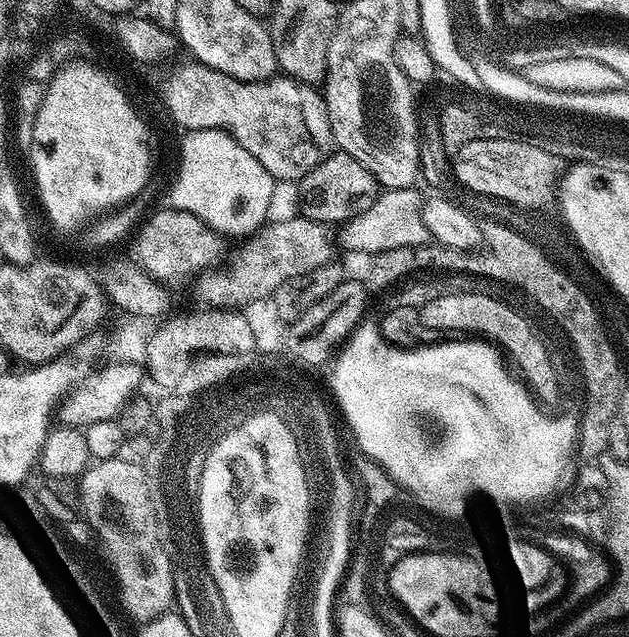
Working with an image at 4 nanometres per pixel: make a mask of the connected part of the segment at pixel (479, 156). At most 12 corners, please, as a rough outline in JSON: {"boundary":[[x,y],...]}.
{"boundary":[[514,139],[465,143],[464,188],[515,210],[556,201],[562,158]]}

